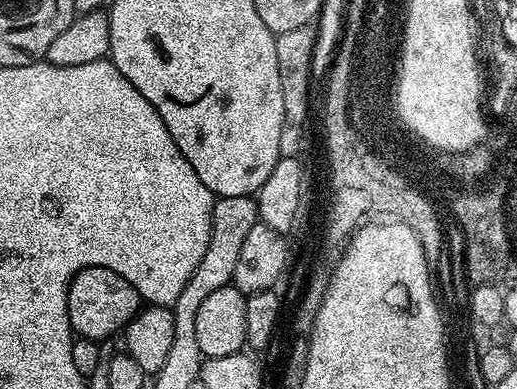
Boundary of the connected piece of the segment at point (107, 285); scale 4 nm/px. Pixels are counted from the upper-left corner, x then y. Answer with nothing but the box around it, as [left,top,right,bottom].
[67,267,140,343]

